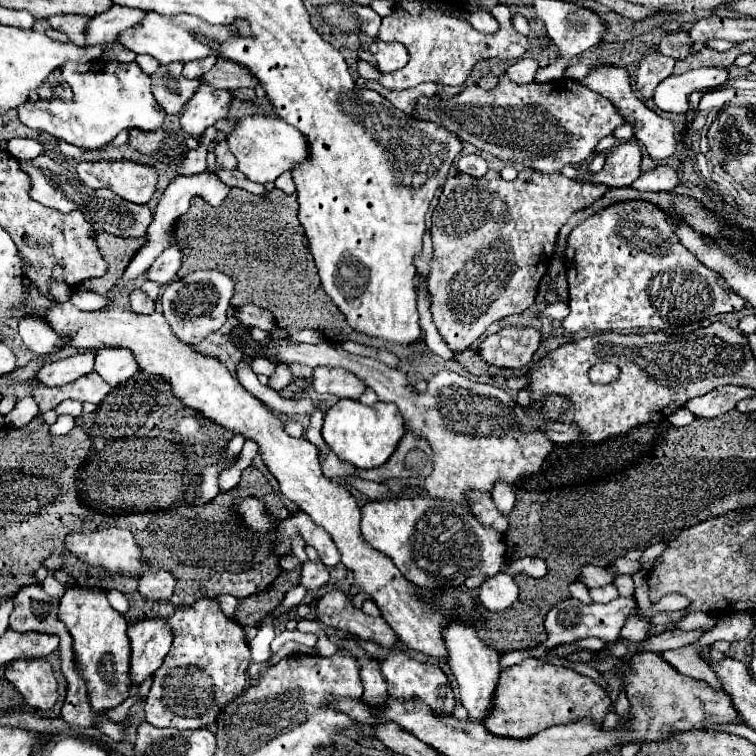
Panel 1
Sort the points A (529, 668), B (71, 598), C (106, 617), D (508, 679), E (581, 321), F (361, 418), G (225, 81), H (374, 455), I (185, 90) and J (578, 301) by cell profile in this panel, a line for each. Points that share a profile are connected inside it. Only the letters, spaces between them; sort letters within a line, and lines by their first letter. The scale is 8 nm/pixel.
A D
B C
E J
F H
G
I

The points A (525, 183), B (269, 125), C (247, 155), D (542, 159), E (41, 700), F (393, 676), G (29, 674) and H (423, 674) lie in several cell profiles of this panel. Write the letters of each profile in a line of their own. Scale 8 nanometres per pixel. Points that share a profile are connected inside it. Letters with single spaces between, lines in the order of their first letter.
A
B C
D
E G
F H

